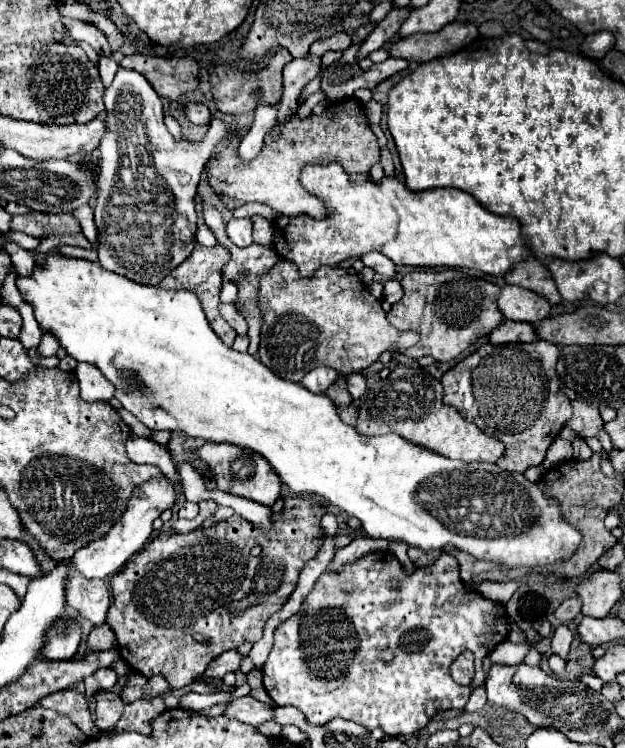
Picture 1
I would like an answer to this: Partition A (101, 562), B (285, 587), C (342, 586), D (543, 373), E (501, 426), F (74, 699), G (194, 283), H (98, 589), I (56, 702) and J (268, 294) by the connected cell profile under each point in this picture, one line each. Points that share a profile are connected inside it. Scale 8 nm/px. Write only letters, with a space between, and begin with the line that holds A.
A
B
C
D E
F I
G
H
J

